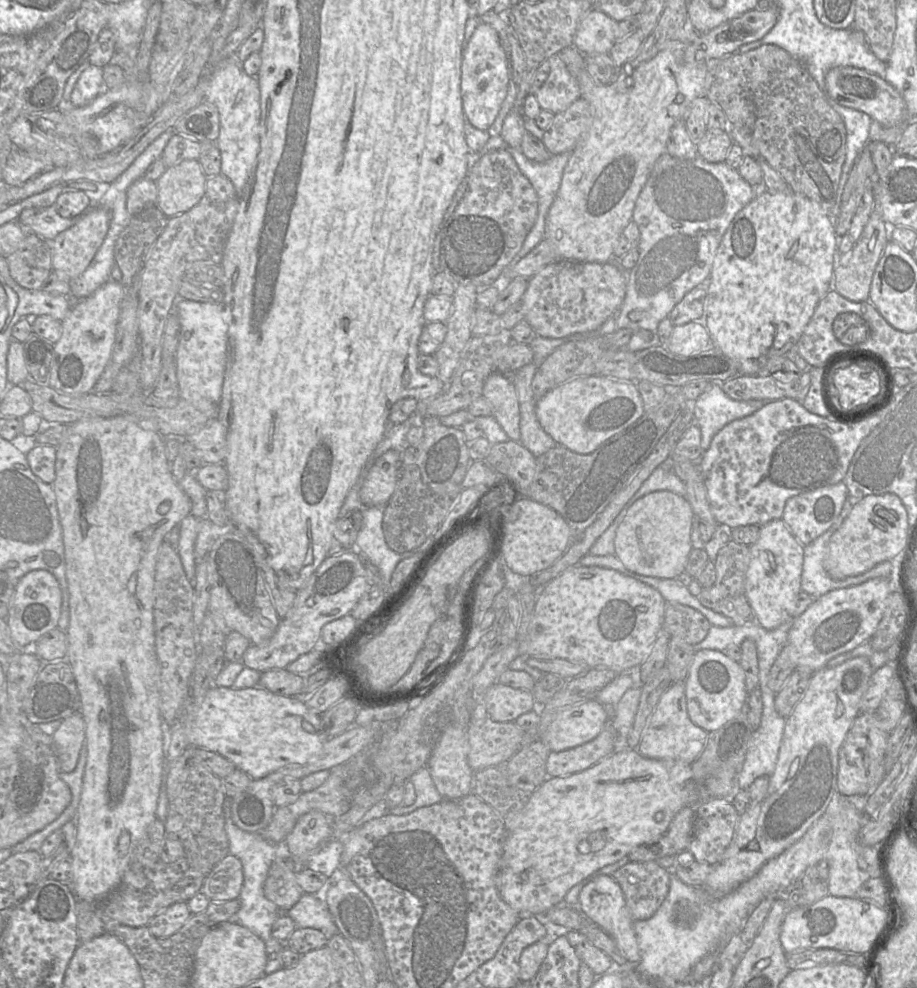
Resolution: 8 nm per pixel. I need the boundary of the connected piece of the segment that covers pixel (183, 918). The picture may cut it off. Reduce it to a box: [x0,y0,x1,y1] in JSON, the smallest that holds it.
[146,902,192,938]

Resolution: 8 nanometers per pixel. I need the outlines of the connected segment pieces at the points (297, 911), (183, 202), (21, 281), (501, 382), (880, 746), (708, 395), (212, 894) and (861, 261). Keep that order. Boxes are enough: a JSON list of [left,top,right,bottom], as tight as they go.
[[282,893,338,937],[156,160,207,218],[6,232,53,290],[482,372,520,441],[837,713,889,796],[692,383,765,451],[201,855,244,902],[832,210,891,302]]

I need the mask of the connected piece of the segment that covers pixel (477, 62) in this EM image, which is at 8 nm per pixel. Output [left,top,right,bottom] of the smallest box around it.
[461,24,510,131]

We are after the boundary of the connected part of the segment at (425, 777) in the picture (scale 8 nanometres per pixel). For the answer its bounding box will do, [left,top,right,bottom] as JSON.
[389,766,444,816]

